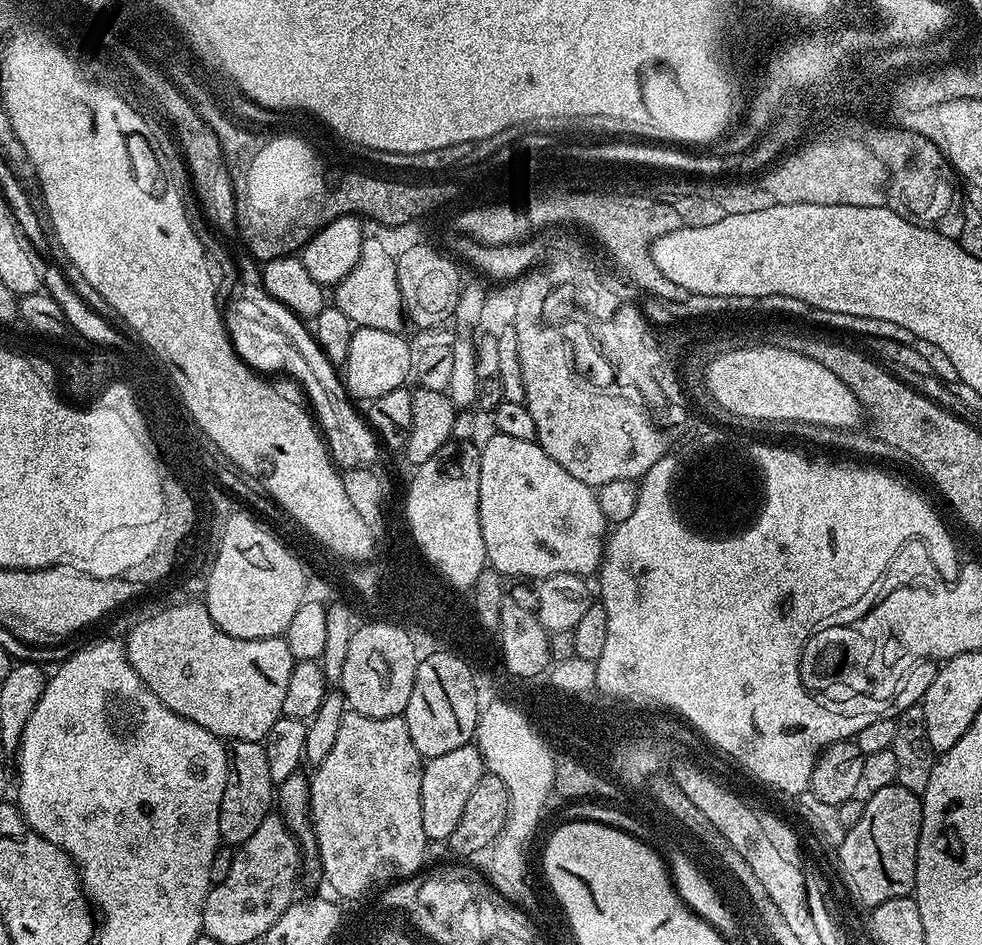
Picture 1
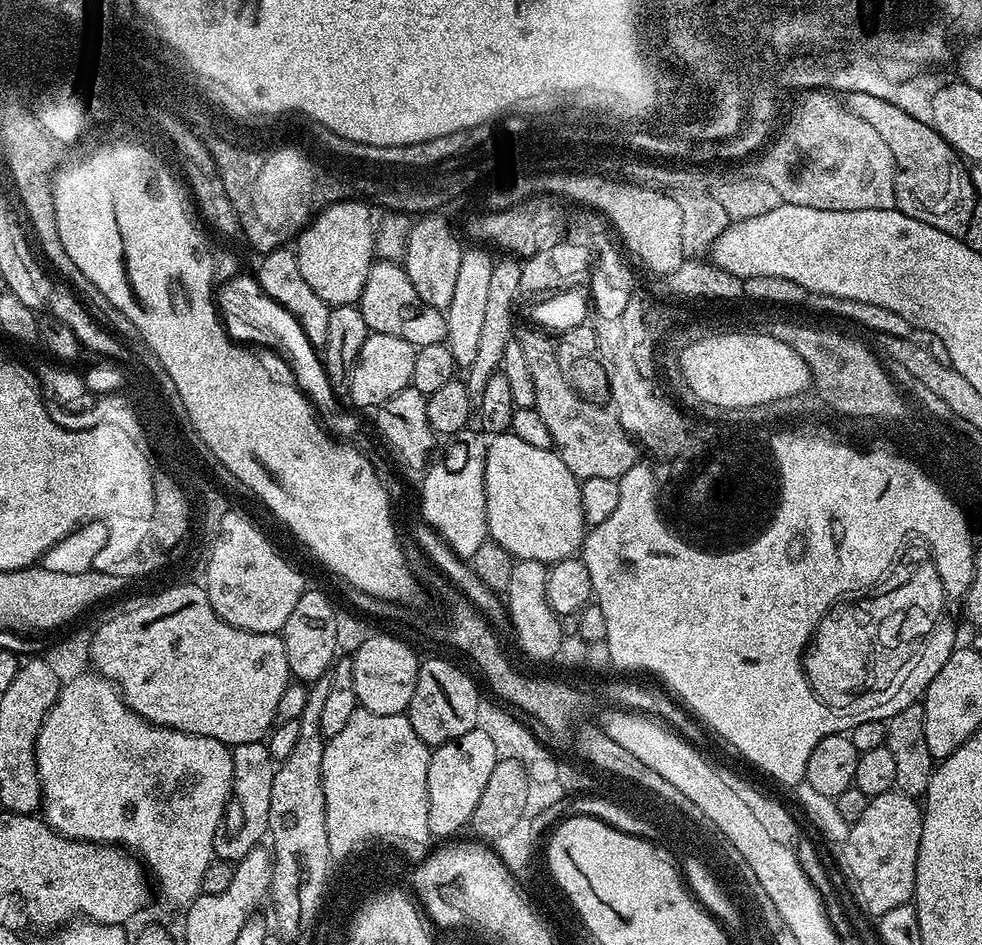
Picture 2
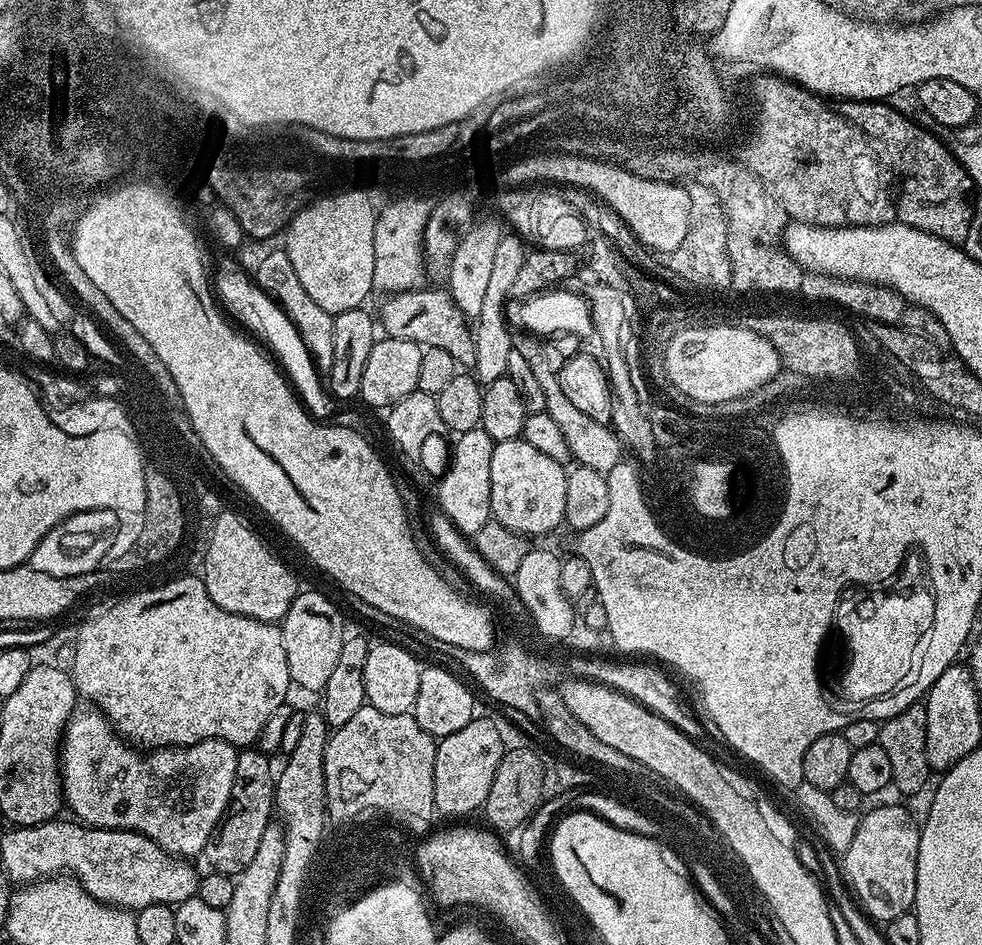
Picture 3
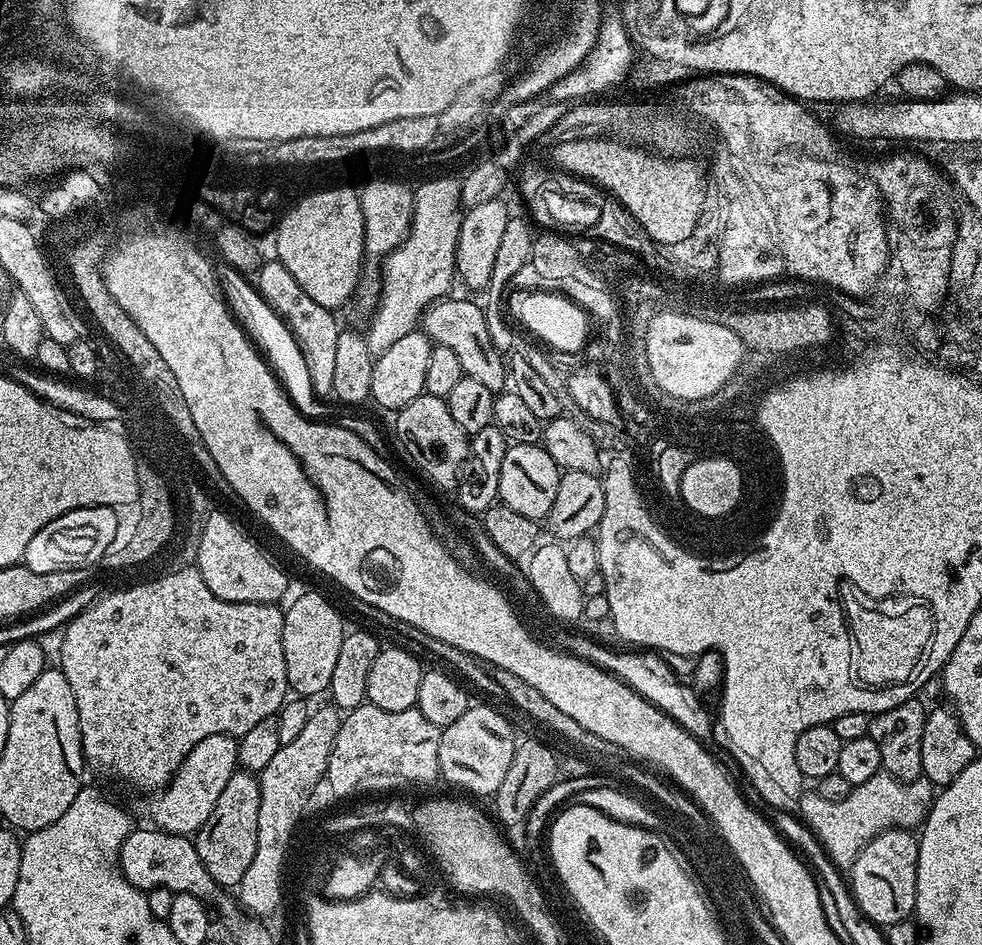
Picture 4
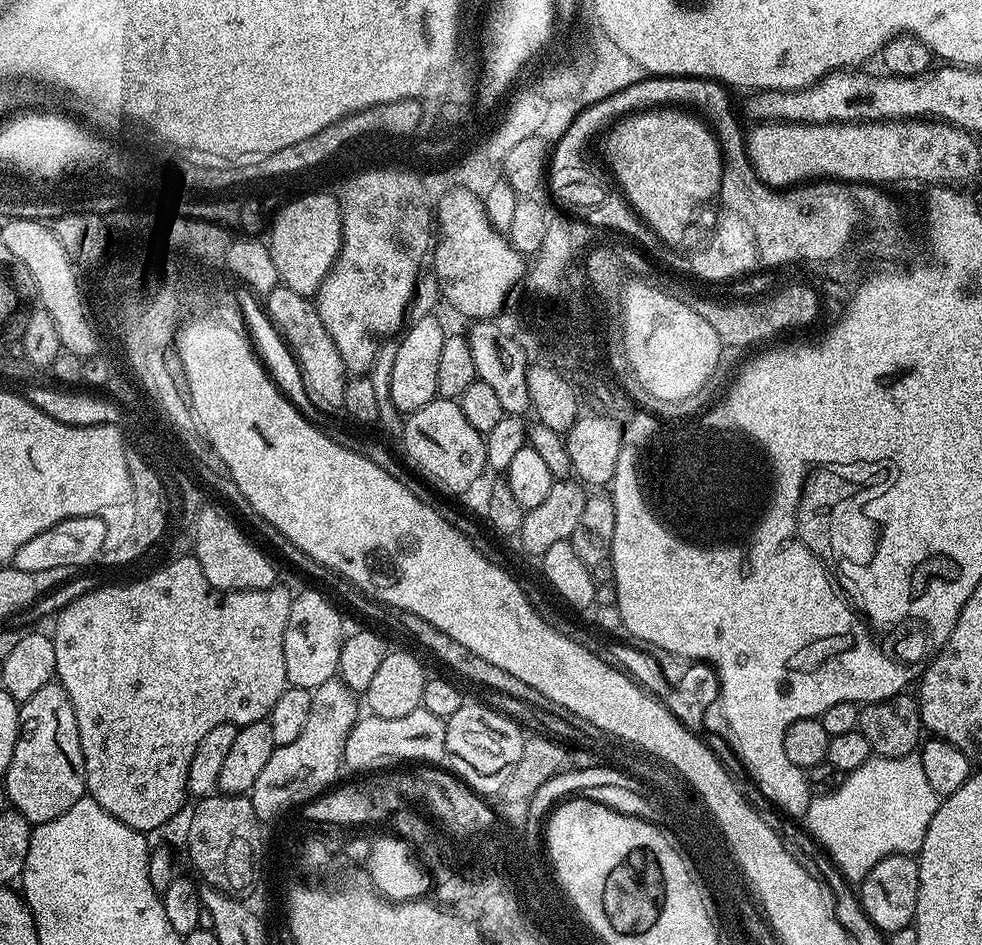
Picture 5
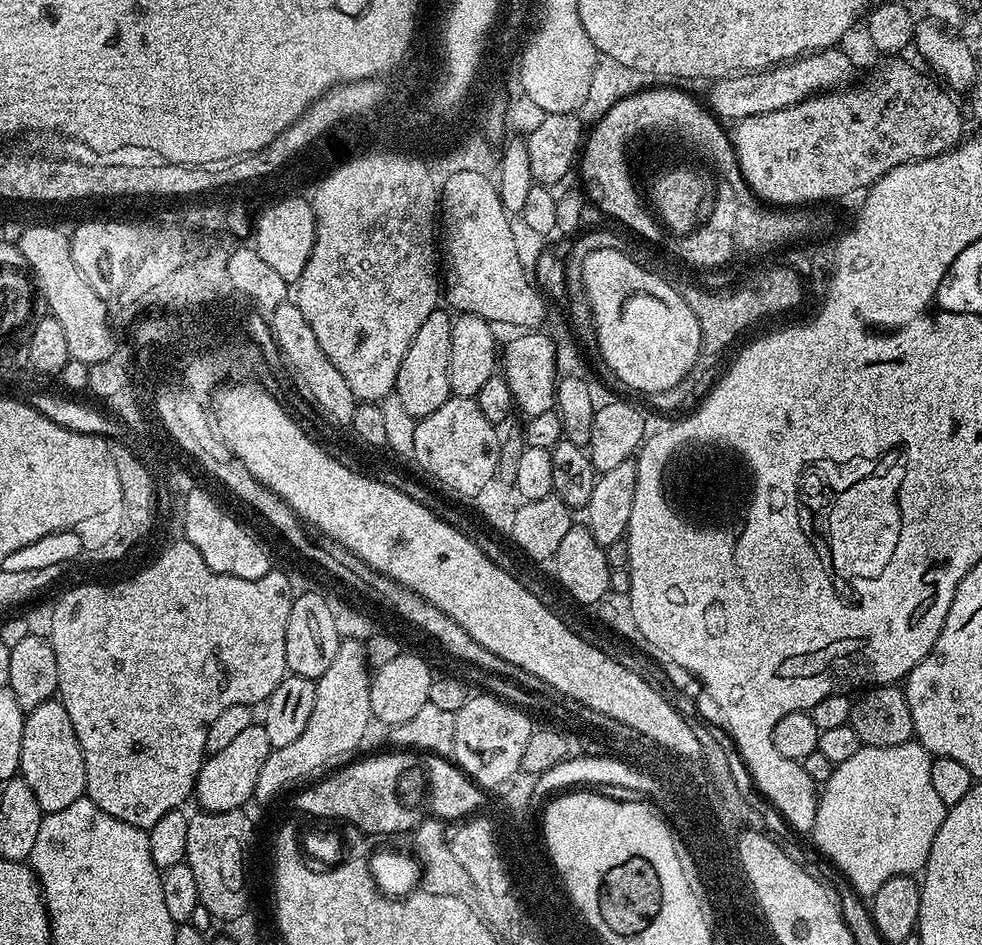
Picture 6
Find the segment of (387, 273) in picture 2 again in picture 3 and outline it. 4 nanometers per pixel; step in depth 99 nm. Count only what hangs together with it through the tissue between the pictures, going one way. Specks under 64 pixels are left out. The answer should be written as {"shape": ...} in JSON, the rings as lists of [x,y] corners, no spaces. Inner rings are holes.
{"shape":[[[443,287],[423,290],[393,292],[378,312],[378,324],[385,333],[406,342],[414,342],[424,348],[447,350],[454,354],[457,365],[472,366],[475,362],[475,338],[473,329],[466,325],[466,317],[454,302],[454,298]]]}

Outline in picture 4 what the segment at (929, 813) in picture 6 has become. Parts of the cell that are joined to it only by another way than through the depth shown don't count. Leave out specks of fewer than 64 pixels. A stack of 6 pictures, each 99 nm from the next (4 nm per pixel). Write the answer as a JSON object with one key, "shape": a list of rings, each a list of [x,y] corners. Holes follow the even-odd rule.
{"shape":[[[881,774],[855,785],[842,802],[826,802],[826,798],[818,798],[815,790],[809,791],[801,795],[798,812],[822,842],[824,855],[829,856],[837,868],[848,870],[861,850],[888,828],[919,829],[928,817],[933,799],[933,785],[923,778],[905,782]]]}

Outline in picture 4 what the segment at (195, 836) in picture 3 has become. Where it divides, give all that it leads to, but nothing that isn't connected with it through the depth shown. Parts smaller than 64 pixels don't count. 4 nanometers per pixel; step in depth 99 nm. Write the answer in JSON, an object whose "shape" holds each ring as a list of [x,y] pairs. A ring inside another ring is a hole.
{"shape":[[[210,734],[210,738],[202,738],[190,754],[178,766],[163,790],[151,793],[148,800],[148,816],[153,825],[162,832],[173,832],[179,836],[191,837],[199,832],[202,825],[210,818],[218,798],[222,795],[222,789],[226,782],[238,771],[236,759],[237,741],[230,736],[222,734]]]}

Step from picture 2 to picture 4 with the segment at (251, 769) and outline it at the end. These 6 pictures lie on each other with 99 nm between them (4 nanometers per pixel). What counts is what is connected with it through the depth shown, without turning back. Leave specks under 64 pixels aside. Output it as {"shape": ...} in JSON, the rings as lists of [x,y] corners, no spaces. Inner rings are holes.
{"shape":[[[238,770],[226,782],[222,795],[214,806],[210,818],[195,833],[194,843],[202,866],[210,870],[210,878],[220,885],[221,889],[232,890],[242,882],[242,874],[258,850],[258,802],[260,801],[260,781],[253,773]]]}

